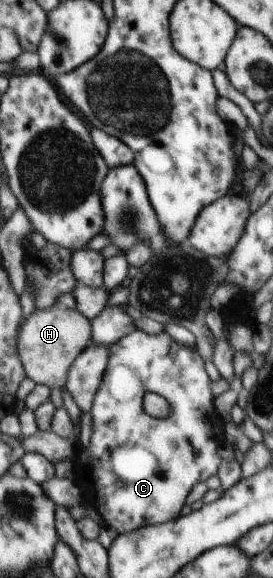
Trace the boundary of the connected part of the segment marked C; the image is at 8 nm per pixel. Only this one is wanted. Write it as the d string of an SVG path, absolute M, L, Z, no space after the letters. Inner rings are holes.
M136 329L114 344L111 344L108 347L108 351L110 353L108 364L100 386L94 395L92 408L90 409L93 435L91 437L91 445L87 447L87 451L91 457L92 468L89 473L82 474L83 479L88 479L92 483L91 487L95 492L95 497L97 497L97 505L99 505L98 513L102 517L104 526L115 529L115 531L121 535L139 529L139 527L145 527L145 525L164 524L183 515L182 509L185 507L185 499L187 499L187 495L191 493L193 485L195 485L195 483L201 483L201 481L207 481L211 476L217 475L222 458L219 456L219 453L217 453L217 441L215 441L215 437L213 437L215 427L213 427L213 423L209 421L209 415L211 415L211 408L213 408L215 397L210 391L211 381L205 370L204 359L195 351L195 348L192 350L180 346L173 341L173 338L166 331L158 333L157 335L149 335L147 332ZM145 395L165 397L172 409L169 417L167 417L167 419L157 419L148 415L145 410L143 410L143 397Z

